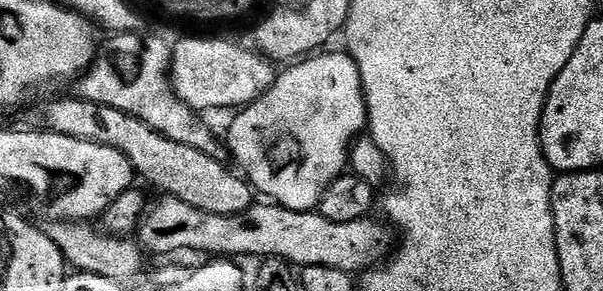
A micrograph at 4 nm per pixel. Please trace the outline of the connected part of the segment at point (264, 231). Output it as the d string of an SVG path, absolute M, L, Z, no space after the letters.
M162 196L148 206L135 230L136 240L142 250L149 253L185 253L190 249L193 253L209 253L213 259L242 259L241 257L278 257L288 261L294 267L314 265L315 267L335 267L335 271L343 271L350 275L364 274L382 264L390 256L395 245L395 237L388 224L362 219L360 221L332 221L319 211L300 213L294 209L284 209L276 203L255 203L247 211L235 215L211 215L207 211L199 211L199 207L191 207L191 203L183 203L174 197Z

